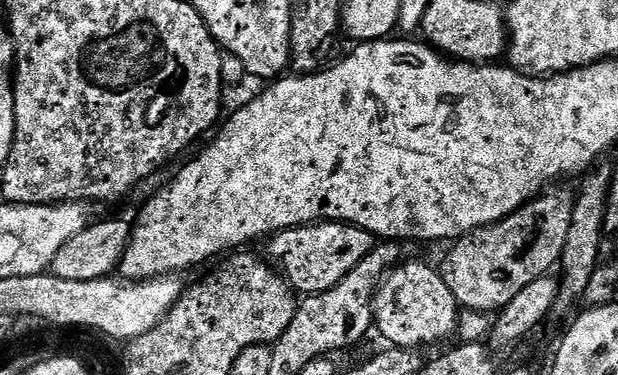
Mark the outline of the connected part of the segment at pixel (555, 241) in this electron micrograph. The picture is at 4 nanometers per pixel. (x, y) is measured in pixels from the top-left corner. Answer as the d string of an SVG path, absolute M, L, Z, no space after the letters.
M570 190L559 191L556 195L547 194L543 193L531 199L501 221L475 227L467 235L460 235L454 240L452 247L455 248L444 257L441 274L460 308L468 311L498 312L505 305L509 305L509 301L513 301L513 297L517 297L517 293L521 293L525 285L533 285L533 281L556 270L565 249L565 237L569 237L569 221L573 221L575 196Z

